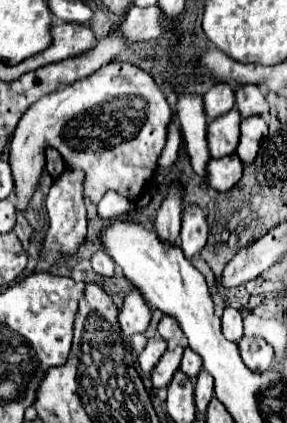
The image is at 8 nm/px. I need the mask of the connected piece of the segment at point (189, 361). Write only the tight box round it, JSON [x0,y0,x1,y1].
[180,349,202,379]

